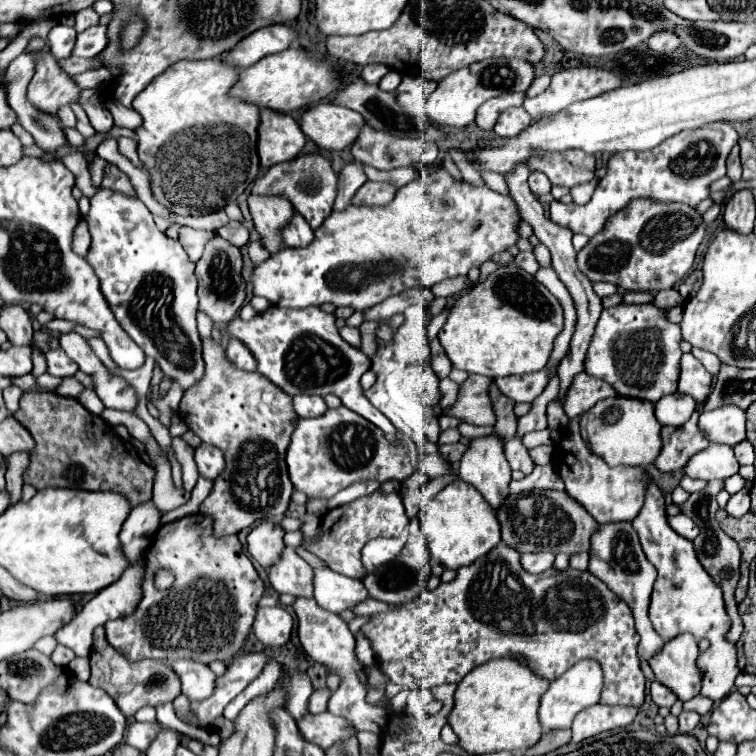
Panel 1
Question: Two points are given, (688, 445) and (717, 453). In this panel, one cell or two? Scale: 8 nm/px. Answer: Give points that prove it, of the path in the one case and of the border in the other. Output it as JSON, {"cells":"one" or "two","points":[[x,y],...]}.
{"cells":"two","points":[[683,470],[684,466],[690,461],[690,458],[696,452],[700,452],[700,450],[708,447],[709,443]]}

